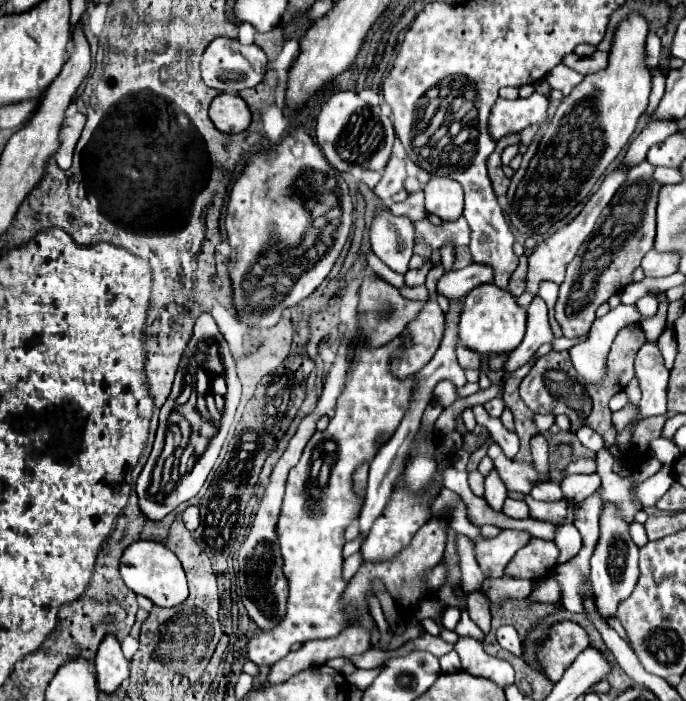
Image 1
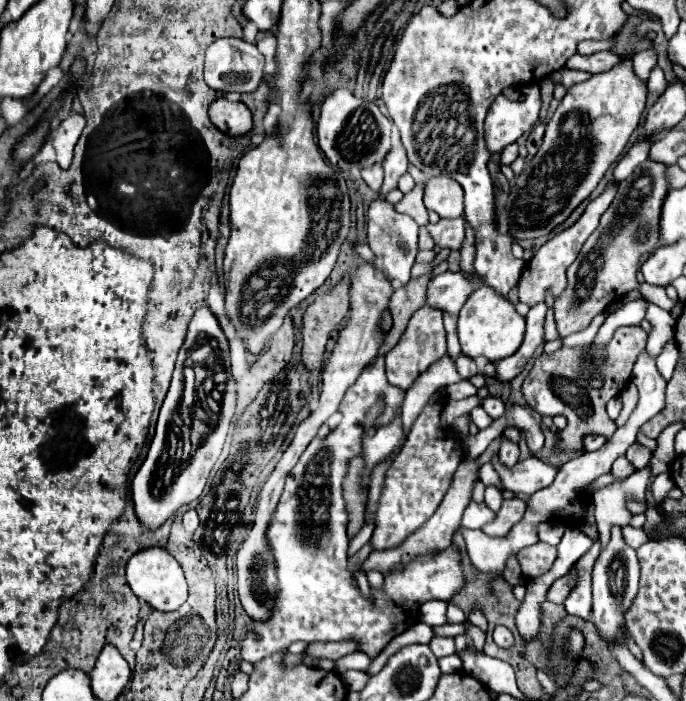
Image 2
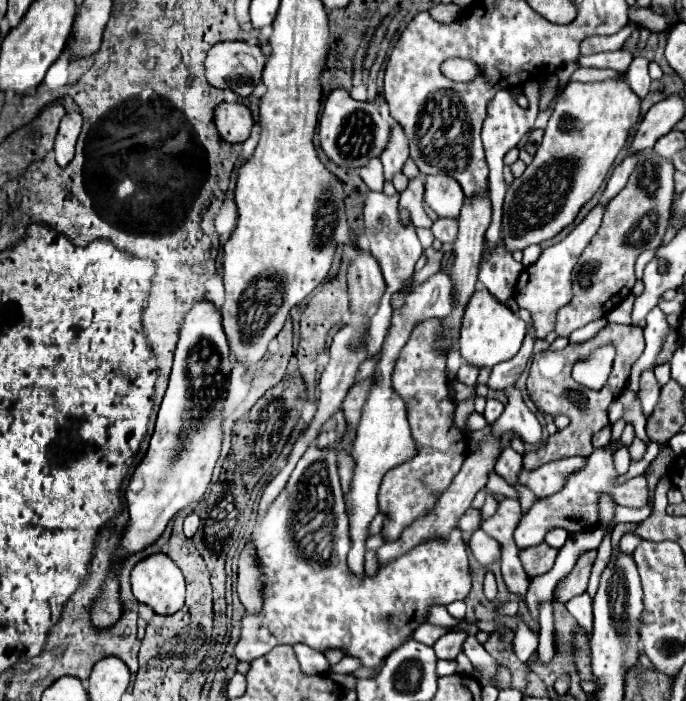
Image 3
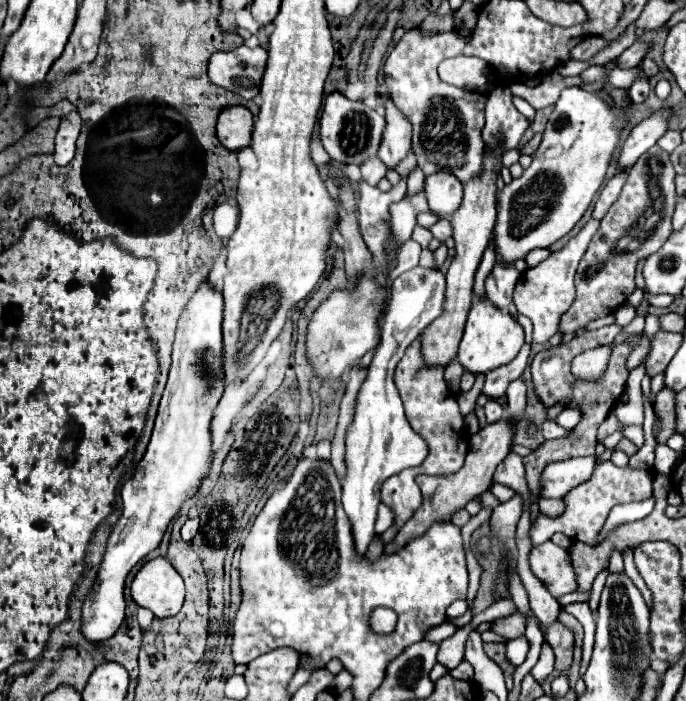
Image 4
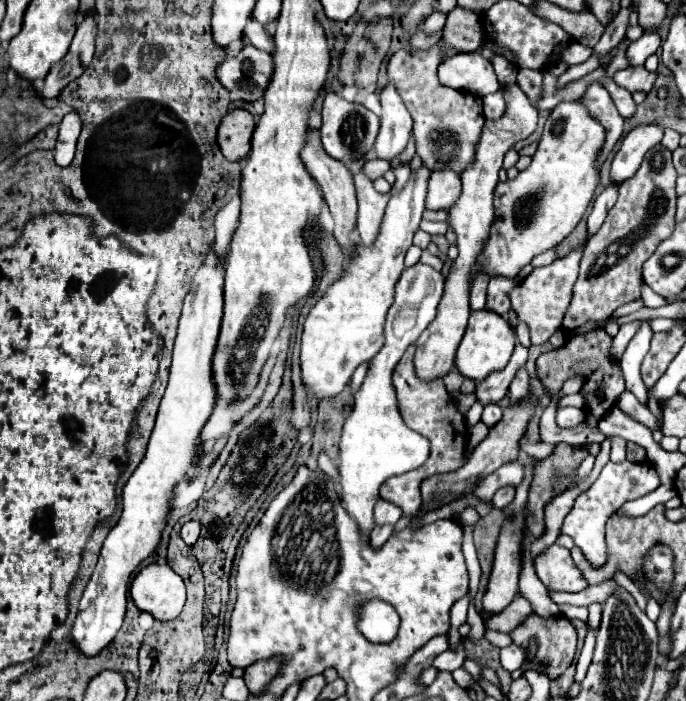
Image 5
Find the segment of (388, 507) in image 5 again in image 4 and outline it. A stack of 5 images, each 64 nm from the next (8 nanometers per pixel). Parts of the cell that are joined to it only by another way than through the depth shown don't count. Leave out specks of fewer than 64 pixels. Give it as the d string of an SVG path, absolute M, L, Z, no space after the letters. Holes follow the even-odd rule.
M380 504L378 506L377 519L375 522L376 534L381 534L394 524L394 512L386 506L386 504Z

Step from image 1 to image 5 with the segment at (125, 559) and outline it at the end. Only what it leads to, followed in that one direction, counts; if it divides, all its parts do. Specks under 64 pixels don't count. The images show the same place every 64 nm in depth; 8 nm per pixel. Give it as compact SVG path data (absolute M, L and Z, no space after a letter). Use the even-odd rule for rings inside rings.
M150 564L142 568L130 584L130 596L138 610L152 614L156 620L174 620L186 602L182 578L168 564Z

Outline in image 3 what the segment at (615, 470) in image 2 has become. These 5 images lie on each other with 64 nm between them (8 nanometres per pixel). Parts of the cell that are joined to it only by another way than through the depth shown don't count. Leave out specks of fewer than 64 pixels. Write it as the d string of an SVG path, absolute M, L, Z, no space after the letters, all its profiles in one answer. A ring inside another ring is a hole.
M622 447L614 454L614 466L619 475L628 472L628 464L630 464L630 454L626 447Z

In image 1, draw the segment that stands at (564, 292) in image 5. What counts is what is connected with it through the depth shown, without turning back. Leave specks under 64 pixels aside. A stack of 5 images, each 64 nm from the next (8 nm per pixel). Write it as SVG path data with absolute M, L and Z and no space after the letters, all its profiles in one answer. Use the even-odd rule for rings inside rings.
M616 168L612 174L606 176L606 180L602 182L600 190L586 202L586 206L582 208L580 216L576 216L570 224L566 224L564 228L556 230L552 236L548 236L544 242L540 242L534 252L528 256L528 274L526 274L526 292L532 294L532 296L538 296L538 288L540 288L540 282L544 280L550 280L550 282L556 282L556 284L562 284L564 282L564 272L566 272L566 266L572 262L572 258L576 256L578 248L582 246L582 242L590 236L590 232L594 230L594 224L600 216L600 212L608 206L608 202L612 200L612 196L616 194L616 190L620 188L620 184L626 180L626 170L622 168Z

